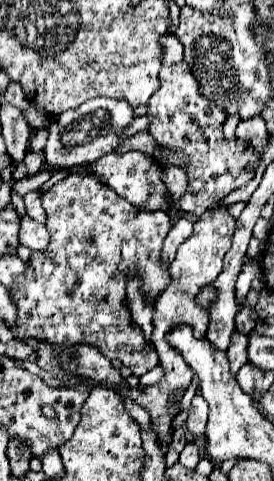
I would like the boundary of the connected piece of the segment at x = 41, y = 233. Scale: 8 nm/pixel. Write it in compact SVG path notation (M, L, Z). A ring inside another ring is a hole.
M26 215L20 223L20 243L32 251L42 251L48 247L50 235L42 223L36 223Z

